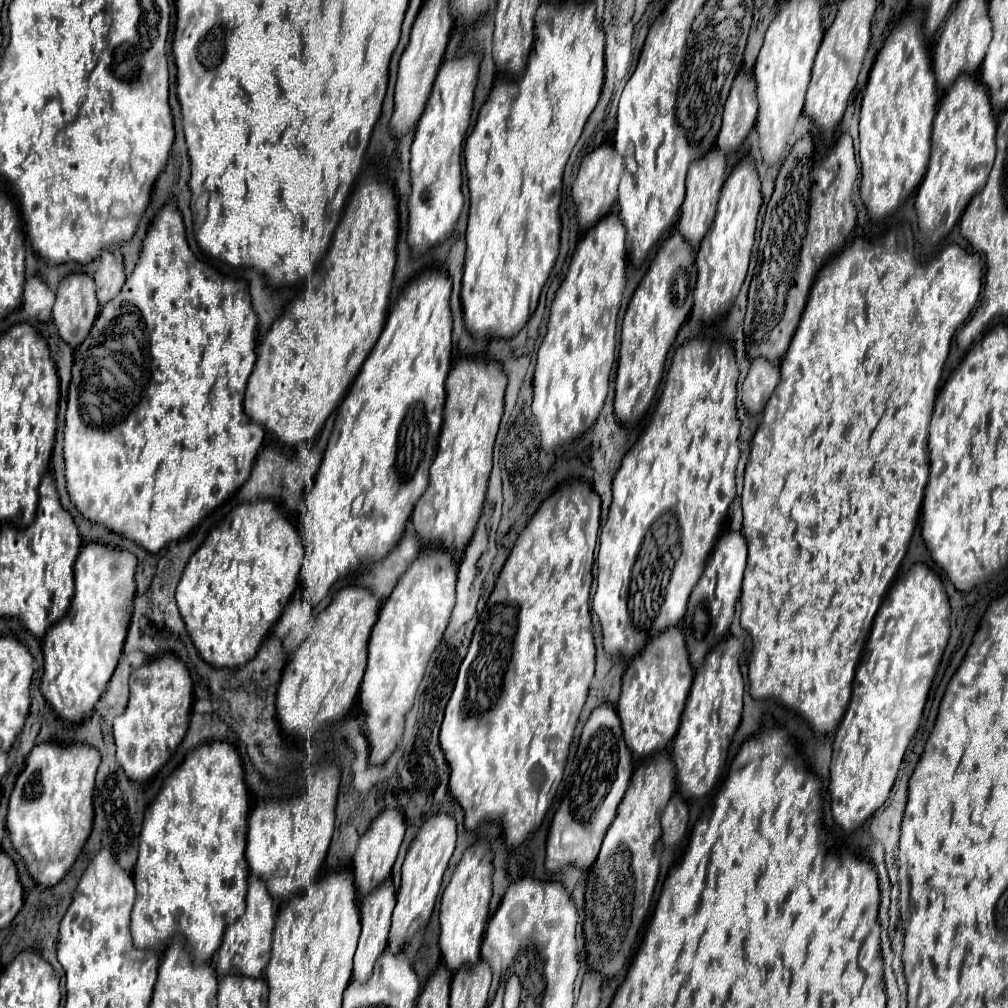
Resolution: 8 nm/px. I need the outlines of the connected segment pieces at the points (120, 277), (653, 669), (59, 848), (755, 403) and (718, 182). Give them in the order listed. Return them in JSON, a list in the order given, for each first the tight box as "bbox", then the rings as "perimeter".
[{"bbox":[94,253,126,307],"perimeter":[[[102,253],[98,261],[98,271],[94,275],[96,281],[96,295],[100,307],[104,307],[126,283],[126,273],[124,273],[124,263],[120,255],[114,253]]]},{"bbox":[618,627,694,759],"perimeter":[[[670,627],[660,637],[652,639],[646,649],[628,665],[622,679],[618,715],[622,721],[626,745],[632,751],[634,759],[650,757],[654,751],[662,751],[670,739],[674,739],[692,685],[692,677],[694,669],[688,659],[684,635],[678,627]]]},{"bbox":[6,743,100,887],"perimeter":[[[40,743],[32,749],[24,771],[16,779],[8,805],[6,829],[30,877],[42,887],[52,887],[64,879],[90,837],[98,765],[100,753],[88,745],[62,747],[56,743]]]},{"bbox":[742,357,780,415],"perimeter":[[[764,357],[752,361],[748,377],[742,385],[742,403],[748,413],[758,415],[764,411],[766,401],[780,383],[780,367]]]},{"bbox":[678,149,726,251],"perimeter":[[[712,149],[702,159],[694,161],[690,165],[688,179],[686,179],[686,199],[682,203],[678,231],[692,245],[694,251],[698,251],[706,231],[710,229],[710,225],[714,221],[714,213],[716,213],[716,205],[718,205],[718,197],[720,197],[724,179],[726,179],[726,155],[722,155],[722,151],[718,151],[718,149]]]}]

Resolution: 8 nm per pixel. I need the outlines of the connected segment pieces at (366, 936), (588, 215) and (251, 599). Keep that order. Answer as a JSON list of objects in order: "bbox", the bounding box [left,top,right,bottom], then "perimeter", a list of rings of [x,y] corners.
[{"bbox":[354,881,396,983],"perimeter":[[[392,881],[382,883],[360,905],[362,935],[354,957],[354,981],[366,983],[370,979],[376,959],[388,945],[390,917],[396,905],[396,889]]]},{"bbox":[572,145,624,229],"perimeter":[[[600,145],[590,155],[584,157],[578,177],[572,185],[576,217],[578,217],[578,223],[582,229],[594,227],[594,223],[598,223],[598,219],[602,219],[602,215],[610,213],[610,209],[618,197],[618,181],[620,181],[622,171],[624,171],[624,161],[622,161],[620,153],[610,145]]]},{"bbox":[176,501,304,667],"perimeter":[[[272,501],[239,505],[224,518],[220,527],[210,531],[202,547],[190,557],[176,589],[176,601],[182,621],[194,647],[208,665],[242,667],[256,655],[266,633],[278,621],[298,585],[302,559],[304,545],[298,533]]]}]

